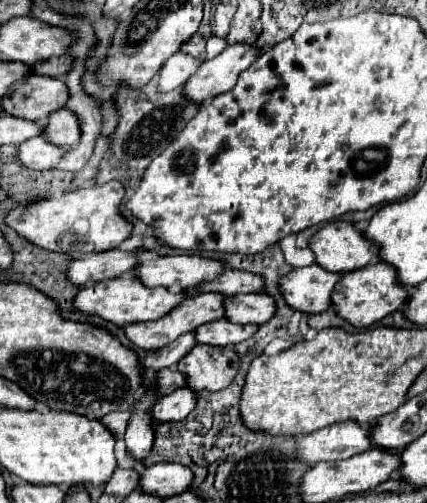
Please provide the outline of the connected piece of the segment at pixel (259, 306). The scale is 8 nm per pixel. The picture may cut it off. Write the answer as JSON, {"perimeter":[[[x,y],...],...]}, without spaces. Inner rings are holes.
{"perimeter":[[[247,293],[223,299],[225,319],[231,323],[261,325],[275,315],[275,301],[265,293]]]}

